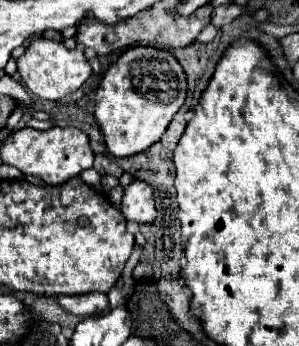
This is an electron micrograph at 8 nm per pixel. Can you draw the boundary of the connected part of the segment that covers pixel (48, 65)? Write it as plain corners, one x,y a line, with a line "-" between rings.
35,38
29,42
29,46
25,48
23,56
17,58
17,68
19,74
25,82
25,86
29,88
29,92
33,92
35,96
43,98
43,100
61,100
69,94
73,94
75,90
79,90
83,86
83,82
91,76
91,66
83,54
81,48
65,48
63,42
55,42
55,40
47,40
47,38

